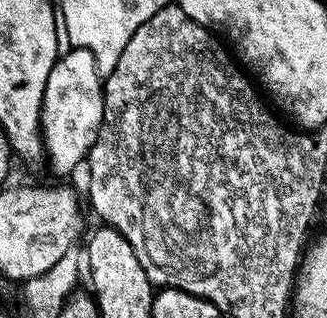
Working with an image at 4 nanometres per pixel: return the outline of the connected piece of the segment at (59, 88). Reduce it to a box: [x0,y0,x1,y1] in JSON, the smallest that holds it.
[41,48,105,175]

